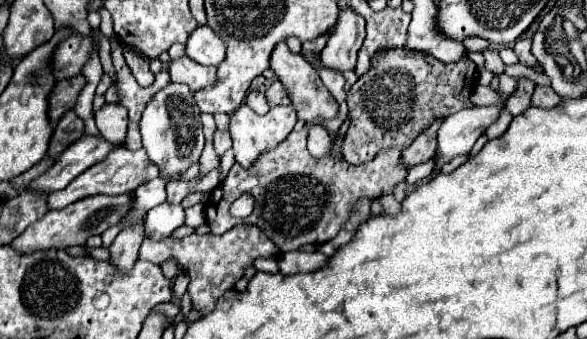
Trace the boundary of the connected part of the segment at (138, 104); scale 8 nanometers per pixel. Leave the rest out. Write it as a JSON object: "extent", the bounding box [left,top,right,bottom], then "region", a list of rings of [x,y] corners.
{"extent":[111,36,169,122],"region":[[[117,36],[111,38],[111,56],[113,56],[113,64],[115,64],[115,72],[117,72],[117,88],[119,88],[119,96],[121,96],[121,104],[129,110],[129,120],[139,122],[147,102],[153,98],[155,90],[161,90],[161,86],[169,84],[167,76],[163,76],[163,72],[157,76],[157,82],[153,82],[149,88],[139,88],[139,84],[135,82],[129,66],[125,64],[123,58],[123,44]]]}

